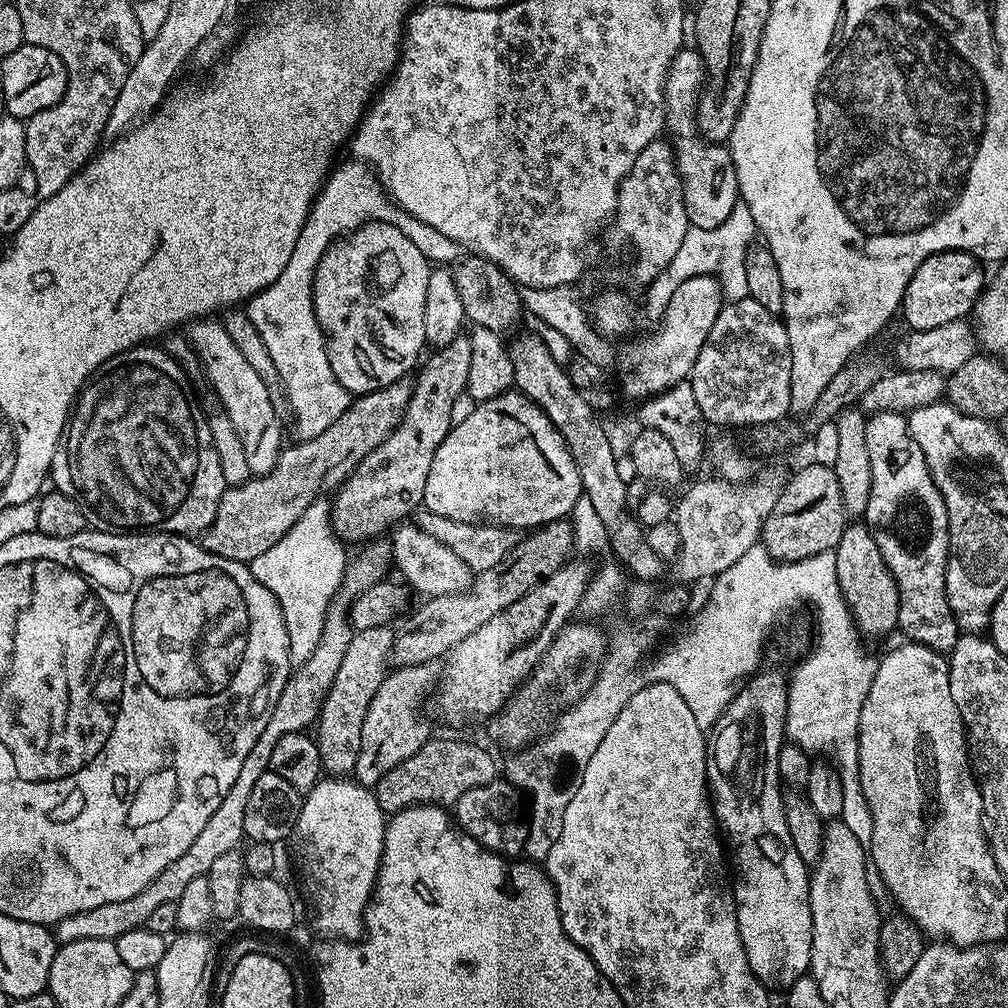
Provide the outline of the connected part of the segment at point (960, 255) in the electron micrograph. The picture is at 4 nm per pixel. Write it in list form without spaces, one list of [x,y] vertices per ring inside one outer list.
[[[950,250],[926,256],[921,264],[917,264],[910,286],[906,286],[902,317],[908,323],[907,327],[914,332],[934,330],[934,326],[965,319],[984,291],[986,275],[980,268],[983,268],[981,261],[968,252]]]

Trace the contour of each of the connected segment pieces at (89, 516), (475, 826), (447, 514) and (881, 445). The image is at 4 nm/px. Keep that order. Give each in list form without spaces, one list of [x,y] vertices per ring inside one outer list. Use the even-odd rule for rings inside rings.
[[[156,346],[120,352],[92,373],[74,401],[66,431],[52,459],[50,480],[56,483],[55,491],[78,502],[87,523],[97,532],[155,530],[192,538],[214,522],[226,485],[208,417],[201,405],[192,401],[193,381],[167,350],[152,347]]]
[[[498,778],[486,786],[474,786],[474,790],[466,790],[466,794],[462,794],[454,805],[455,823],[488,852],[496,852],[505,858],[519,857],[528,837],[526,808],[520,805],[520,796],[521,789],[504,778]]]
[[[509,390],[498,398],[479,401],[470,418],[453,424],[442,446],[438,446],[434,462],[430,462],[423,507],[454,522],[487,522],[502,528],[535,530],[544,524],[565,519],[581,500],[582,478],[562,434],[558,434],[550,418],[546,418],[533,400],[521,392]]]
[[[878,412],[867,417],[866,451],[870,453],[870,502],[862,520],[872,531],[878,550],[896,579],[900,605],[896,628],[905,641],[921,644],[947,654],[962,634],[946,598],[946,562],[948,561],[948,511],[942,494],[936,489],[918,442],[908,433],[907,419],[899,412]]]

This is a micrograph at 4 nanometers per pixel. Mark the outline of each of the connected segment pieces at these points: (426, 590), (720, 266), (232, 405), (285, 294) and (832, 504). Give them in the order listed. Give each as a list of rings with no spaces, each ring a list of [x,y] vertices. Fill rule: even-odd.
[[[402,522],[398,524],[392,531],[392,540],[390,539],[390,547],[392,549],[393,565],[398,568],[399,572],[404,576],[403,581],[415,592],[422,593],[423,597],[432,599],[434,597],[453,596],[456,593],[467,592],[472,585],[474,573],[470,571],[466,562],[455,554],[454,550],[446,546],[445,543],[439,542],[438,538],[434,538],[432,534],[428,534],[422,530],[419,525],[412,522]]]
[[[737,201],[734,209],[730,212],[730,217],[726,218],[720,226],[713,229],[704,230],[702,227],[690,226],[686,232],[686,237],[682,238],[681,248],[674,254],[673,261],[670,262],[666,270],[662,271],[646,286],[644,296],[644,308],[642,304],[642,312],[644,312],[650,323],[659,323],[661,316],[665,312],[666,306],[670,304],[670,298],[674,296],[674,291],[678,290],[678,286],[682,285],[689,278],[700,276],[715,276],[723,290],[725,299],[728,302],[739,301],[748,297],[749,286],[746,279],[745,256],[755,241],[757,230],[754,226],[754,218],[751,217],[750,208],[747,201]]]
[[[201,318],[191,321],[186,328],[186,337],[199,353],[203,379],[212,383],[209,384],[211,391],[220,399],[221,409],[228,415],[230,422],[234,422],[238,438],[242,438],[242,446],[246,449],[246,463],[250,466],[252,475],[264,476],[267,472],[272,472],[285,440],[280,420],[276,417],[279,416],[278,410],[272,404],[268,387],[250,367],[250,362],[242,358],[238,346],[230,342],[230,334],[226,334],[219,319]]]
[[[351,163],[341,168],[333,167],[329,171],[327,180],[308,212],[302,232],[298,234],[298,242],[294,245],[294,254],[290,254],[290,262],[286,262],[286,270],[282,270],[282,274],[278,274],[278,278],[274,278],[266,290],[253,296],[246,304],[250,322],[254,322],[254,330],[262,334],[262,342],[266,342],[266,350],[270,350],[270,359],[274,361],[274,367],[280,375],[286,404],[289,409],[292,407],[300,440],[318,438],[322,430],[334,426],[334,422],[346,414],[354,399],[353,393],[348,392],[334,378],[324,332],[312,305],[316,267],[330,245],[348,233],[355,232],[363,224],[383,220],[402,230],[402,234],[406,234],[406,238],[410,238],[410,242],[414,242],[414,246],[418,246],[418,250],[422,250],[422,254],[433,265],[448,266],[459,261],[462,256],[460,245],[446,238],[446,234],[426,226],[426,222],[418,222],[418,218],[407,216],[395,207],[387,192],[381,188],[376,173],[368,165]]]
[[[808,462],[801,472],[787,477],[774,510],[764,519],[762,543],[775,560],[789,564],[814,554],[830,552],[838,546],[846,527],[846,513],[842,506],[842,492],[838,490],[835,467],[827,468]]]

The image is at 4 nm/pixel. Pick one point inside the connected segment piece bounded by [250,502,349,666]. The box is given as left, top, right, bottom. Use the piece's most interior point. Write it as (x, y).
(304, 569)

